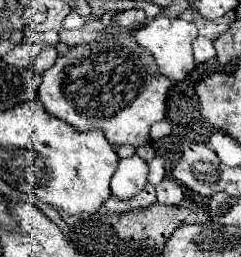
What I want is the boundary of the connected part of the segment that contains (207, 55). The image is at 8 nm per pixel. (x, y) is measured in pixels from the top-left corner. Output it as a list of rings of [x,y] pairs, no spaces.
[[[199,35],[193,41],[193,55],[195,55],[195,63],[205,63],[209,59],[215,57],[215,47],[213,47],[213,39]]]

